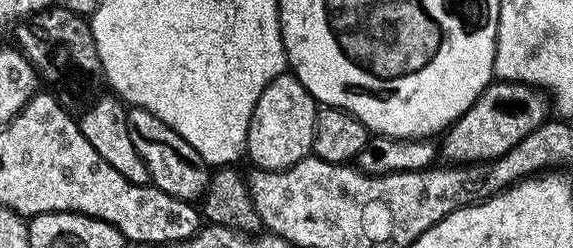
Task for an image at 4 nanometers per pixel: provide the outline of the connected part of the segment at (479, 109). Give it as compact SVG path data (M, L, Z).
M500 78L489 84L470 110L463 112L455 124L443 133L444 145L439 145L438 152L441 157L448 159L445 161L449 165L467 166L497 160L502 154L514 150L514 146L518 146L526 134L545 124L550 116L550 104L545 93L531 83L516 82L512 78Z

